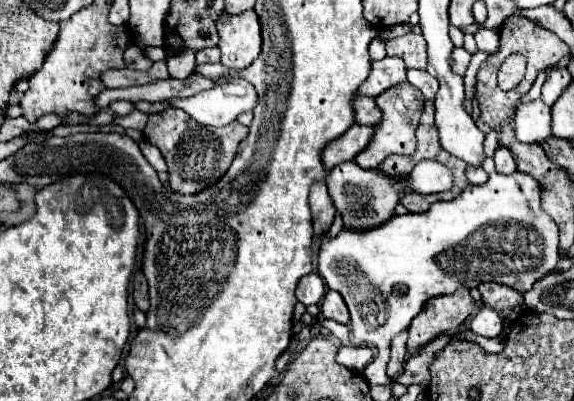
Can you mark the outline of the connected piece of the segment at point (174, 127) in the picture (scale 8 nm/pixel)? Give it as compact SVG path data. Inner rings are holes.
M168 108L164 112L152 114L144 128L144 138L160 148L170 174L170 186L180 194L196 194L220 180L228 166L232 164L238 144L248 136L248 128L240 122L232 122L222 128L208 128L196 124L184 110Z

